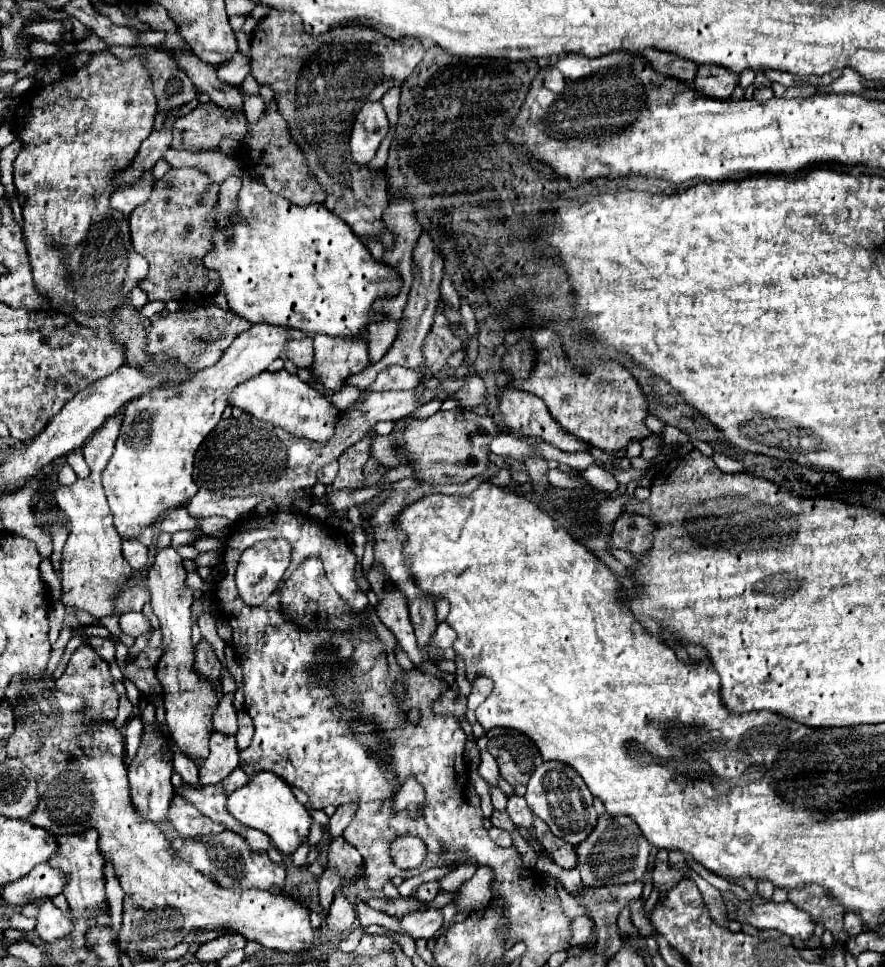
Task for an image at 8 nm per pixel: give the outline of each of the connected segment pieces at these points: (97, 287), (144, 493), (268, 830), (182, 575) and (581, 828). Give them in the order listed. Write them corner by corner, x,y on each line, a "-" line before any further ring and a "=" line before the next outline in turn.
103,52
103,58
93,54
85,70
73,72
71,78
53,84
49,96
41,94
33,98
31,106
27,100
17,110
15,132
23,140
23,150
13,162
13,178
23,210
23,240
37,292
55,306
71,306
89,318
105,316
105,310
113,310
117,302
129,302
131,290
139,286
141,278
149,272
145,258
133,250
127,216
109,206
113,194
113,190
109,190
109,178
129,166
141,142
151,134
155,114
157,102
143,60
131,58
121,62
109,52
=
253,324
225,350
217,364
199,370
185,382
157,386
127,404
115,454
103,470
103,488
123,540
137,538
143,528
159,522
165,512
185,506
195,496
197,486
191,476
195,452
219,424
229,404
229,390
265,372
283,354
283,346
291,340
289,332
281,326
=
273,772
255,774
253,778
249,778
249,782
245,786
237,788
227,798
225,806
227,806
229,814
235,820
239,820
241,824
265,832
273,840
273,844
279,848
279,852
283,852
283,854
293,854
299,848
301,838
307,836
309,828
311,828
311,816
307,814
303,804
293,796
289,784
281,778
277,778
277,774
273,774
=
173,546
159,550
147,574
147,588
151,590
151,608
161,622
161,634
165,646
161,660
155,666
155,672
165,690
167,726
171,730
173,742
187,758
201,764
205,754
209,752
209,734
213,732
211,718
219,700
217,694
213,694
213,686
209,686
209,682
205,682
205,678
201,678
193,670
193,654
195,654
191,642
193,590
189,590
185,580
187,580
187,570
177,550
=
551,760
537,766
537,770
531,774
531,780
527,784
525,800
529,808
533,810
533,814
545,820
557,838
563,838
569,844
583,842
597,824
597,812
593,808
593,794
581,780
581,776
575,770
571,770
571,766
567,766
565,762

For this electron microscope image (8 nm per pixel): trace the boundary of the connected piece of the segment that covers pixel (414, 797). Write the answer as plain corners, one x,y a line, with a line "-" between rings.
410,776
402,785
399,793
394,798
394,810
399,812
406,809
409,803
415,803
419,807
425,804
425,792
423,787

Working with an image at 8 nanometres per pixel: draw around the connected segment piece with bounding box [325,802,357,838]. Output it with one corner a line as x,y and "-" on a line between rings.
355,802
353,804
343,804
337,808
337,812
331,816
331,822
325,826
325,830
329,830
331,838
333,836
341,836
345,826
349,826
349,822
353,820
353,814
355,814

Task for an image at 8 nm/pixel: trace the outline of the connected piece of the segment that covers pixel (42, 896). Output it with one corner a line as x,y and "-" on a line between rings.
41,864
33,868
33,874
21,878
21,882
11,882
9,886
3,886
1,894
7,902
19,908
27,902
49,900
61,894
61,886
65,886
65,874
61,874
61,870
57,868
51,868
49,864

